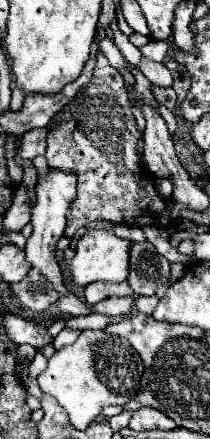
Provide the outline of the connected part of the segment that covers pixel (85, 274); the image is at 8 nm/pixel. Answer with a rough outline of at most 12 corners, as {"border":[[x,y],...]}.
{"border":[[89,229],[69,261],[77,289],[127,281],[131,241]]}

